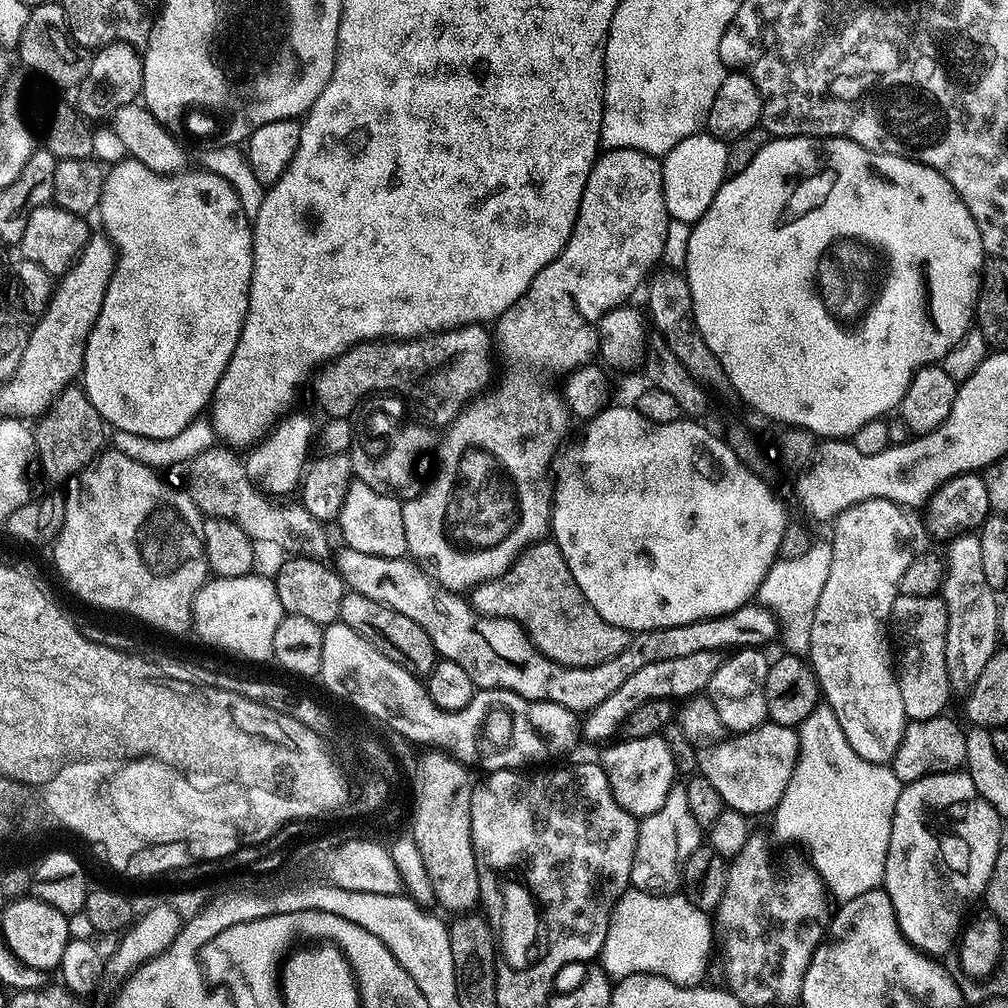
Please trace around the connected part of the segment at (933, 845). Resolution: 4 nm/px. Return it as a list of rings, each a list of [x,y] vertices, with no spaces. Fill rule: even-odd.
[[[967,771],[939,772],[901,787],[892,819],[882,887],[894,906],[900,933],[916,951],[933,958],[944,958],[940,956],[946,955],[951,948],[953,951],[962,931],[964,911],[983,897],[990,882],[994,858],[998,858],[1002,847],[1000,824],[1002,817],[978,790],[974,790],[974,782],[970,782]]]

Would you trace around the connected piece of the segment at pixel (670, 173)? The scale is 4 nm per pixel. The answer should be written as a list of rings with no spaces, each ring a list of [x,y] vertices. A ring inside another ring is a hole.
[[[701,130],[690,138],[682,138],[674,150],[664,155],[662,163],[662,182],[669,217],[688,225],[695,224],[702,218],[702,214],[706,214],[710,202],[714,202],[714,194],[718,194],[729,175],[728,144]]]

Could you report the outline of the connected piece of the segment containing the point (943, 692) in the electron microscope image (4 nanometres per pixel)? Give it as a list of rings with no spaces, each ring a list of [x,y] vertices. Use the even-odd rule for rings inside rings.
[[[897,595],[892,614],[890,628],[894,633],[894,667],[896,681],[902,690],[902,706],[906,709],[909,720],[925,720],[941,715],[948,704],[948,695],[954,692],[948,680],[946,670],[946,606],[939,595],[926,598]]]

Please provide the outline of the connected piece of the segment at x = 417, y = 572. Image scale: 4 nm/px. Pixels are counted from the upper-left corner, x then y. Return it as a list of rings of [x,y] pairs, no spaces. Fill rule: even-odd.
[[[347,546],[342,550],[336,564],[345,585],[351,591],[366,594],[366,598],[374,598],[374,602],[382,602],[390,606],[390,610],[398,610],[398,614],[406,614],[406,618],[418,622],[436,647],[437,657],[458,662],[458,666],[470,674],[477,689],[501,688],[527,700],[557,704],[577,714],[587,714],[594,706],[606,702],[606,698],[610,698],[610,694],[614,694],[614,690],[618,690],[634,670],[642,670],[642,666],[650,666],[650,662],[666,662],[666,658],[682,658],[699,651],[760,648],[778,636],[778,621],[771,610],[759,602],[749,602],[725,616],[690,622],[686,626],[635,633],[628,648],[610,658],[610,662],[602,662],[593,668],[567,668],[540,655],[524,629],[514,621],[479,620],[463,595],[449,592],[441,584],[434,583],[417,561],[411,558],[378,558]]]

